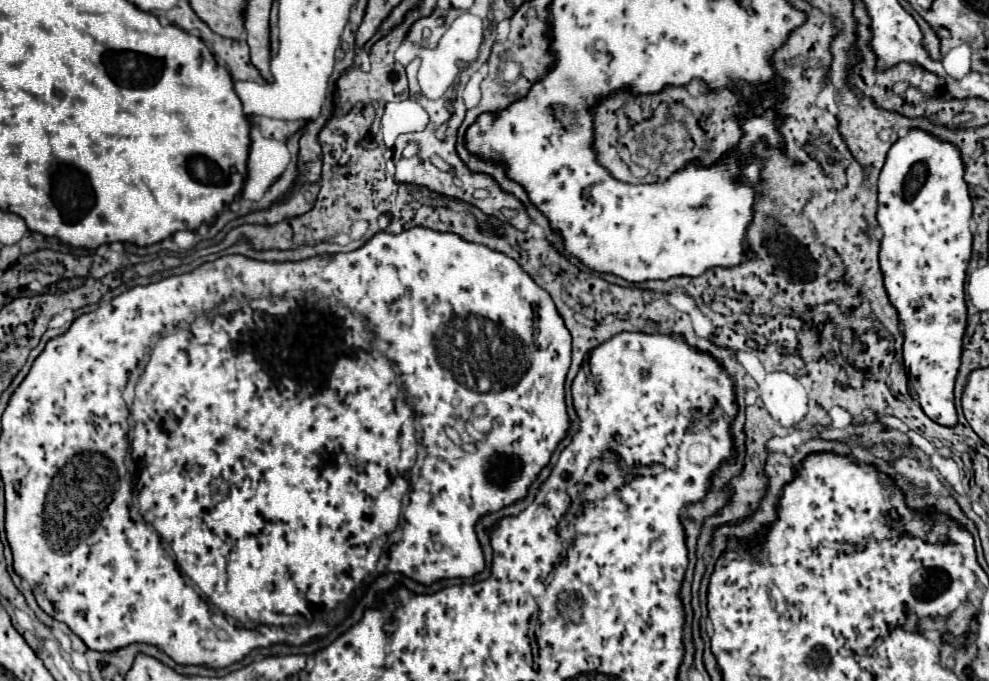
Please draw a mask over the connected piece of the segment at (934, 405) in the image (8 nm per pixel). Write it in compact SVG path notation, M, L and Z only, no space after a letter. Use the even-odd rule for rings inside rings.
M910 128L902 138L898 138L892 148L888 150L888 158L884 162L884 168L878 178L878 224L884 232L882 236L882 248L880 248L880 266L886 280L886 292L890 296L890 302L898 310L900 324L904 326L904 366L908 370L908 390L912 398L916 398L922 406L922 410L938 424L942 426L954 426L956 424L956 408L954 408L954 382L960 368L960 356L962 356L962 338L966 328L966 302L964 302L964 280L966 280L966 268L972 256L972 232L970 232L970 218L972 218L972 198L968 192L968 182L964 180L964 160L956 144L938 140L934 134L922 130L922 128Z

